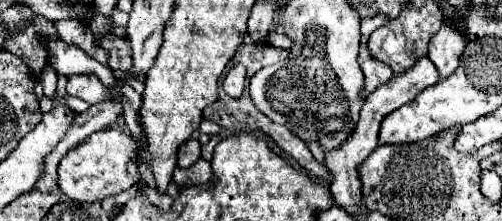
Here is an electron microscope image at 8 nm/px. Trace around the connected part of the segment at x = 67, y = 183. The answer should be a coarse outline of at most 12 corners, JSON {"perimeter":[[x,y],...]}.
{"perimeter":[[91,134],[59,164],[67,198],[95,202],[139,182],[137,142]]}

